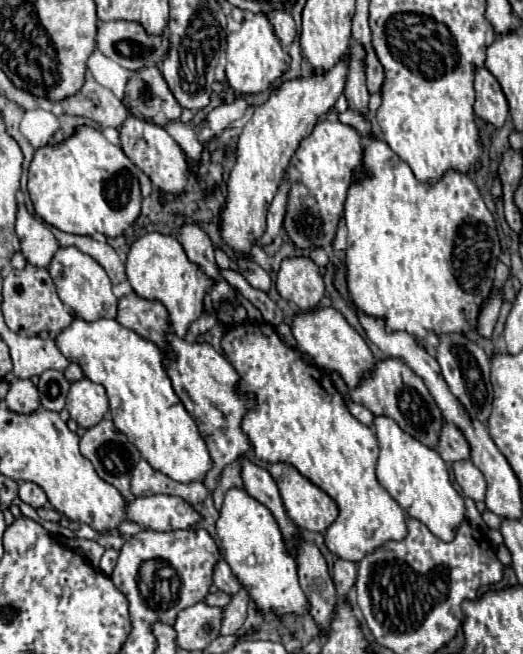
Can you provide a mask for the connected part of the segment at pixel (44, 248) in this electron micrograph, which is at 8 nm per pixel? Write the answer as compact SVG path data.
M24 203L18 205L18 219L16 219L16 235L22 243L20 251L26 257L28 263L36 267L48 267L50 259L54 257L58 245L58 239L54 237L52 229L44 225L40 219L36 219Z

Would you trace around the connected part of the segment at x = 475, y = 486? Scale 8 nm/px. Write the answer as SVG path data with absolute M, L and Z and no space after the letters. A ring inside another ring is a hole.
M458 461L454 463L454 477L456 483L462 487L464 495L474 501L484 501L486 497L486 479L472 461Z

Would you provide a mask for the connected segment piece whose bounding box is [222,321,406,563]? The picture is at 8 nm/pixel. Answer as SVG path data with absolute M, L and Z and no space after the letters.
M244 321L230 327L222 337L222 349L226 359L240 375L240 391L250 391L256 395L256 405L246 413L246 423L242 423L256 457L266 463L282 461L294 465L306 479L310 479L336 501L340 515L324 535L330 553L358 563L362 557L366 557L366 553L370 553L370 549L378 549L378 545L386 545L386 541L402 541L402 537L406 537L406 513L386 493L376 477L378 439L370 427L362 425L350 415L346 401L330 381L330 373L324 373L316 365L306 365L300 359L300 353L288 347L280 339L276 327L268 323Z

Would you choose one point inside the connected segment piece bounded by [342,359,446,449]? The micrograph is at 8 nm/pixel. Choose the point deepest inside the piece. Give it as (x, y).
(393, 390)

